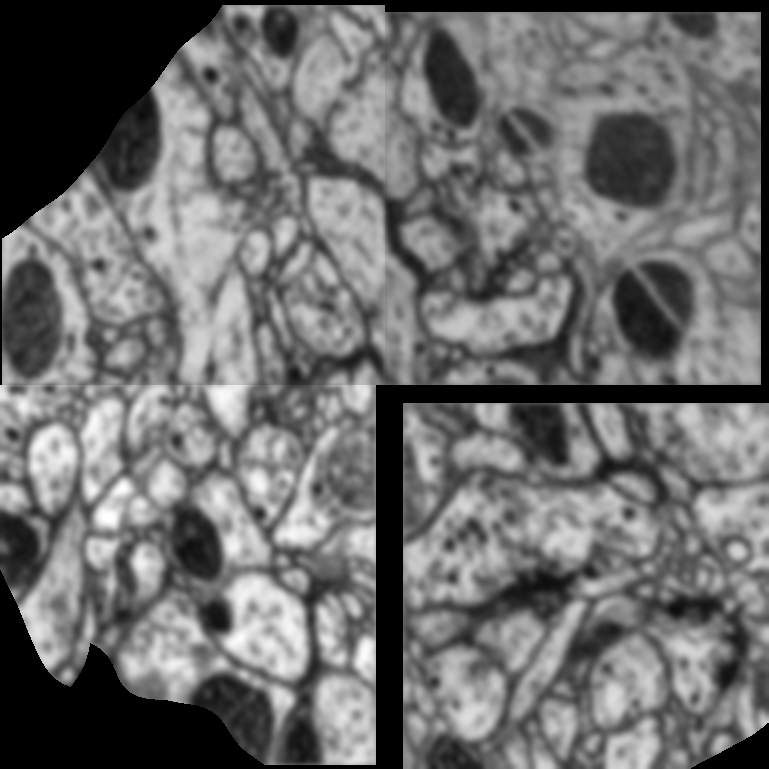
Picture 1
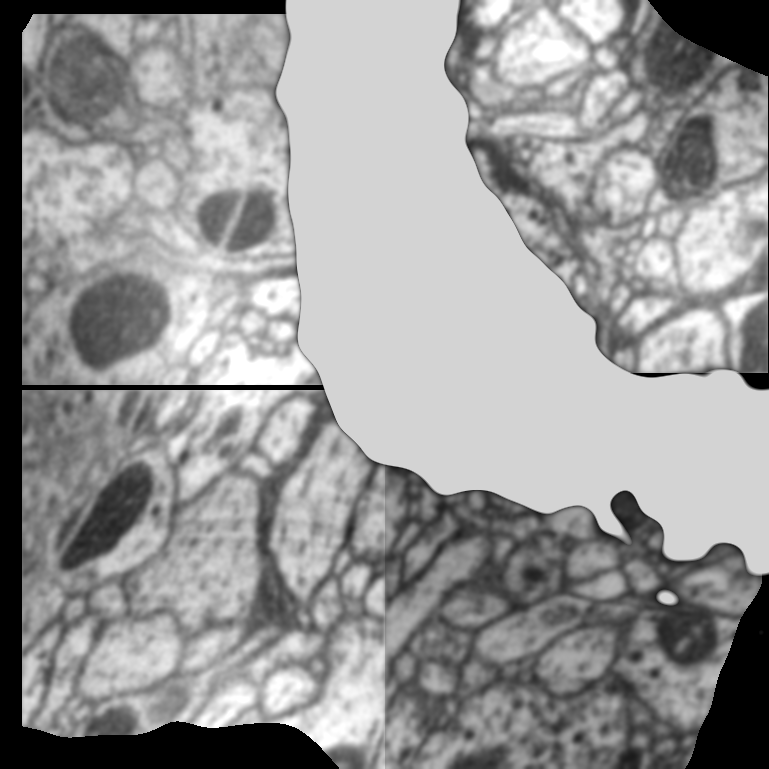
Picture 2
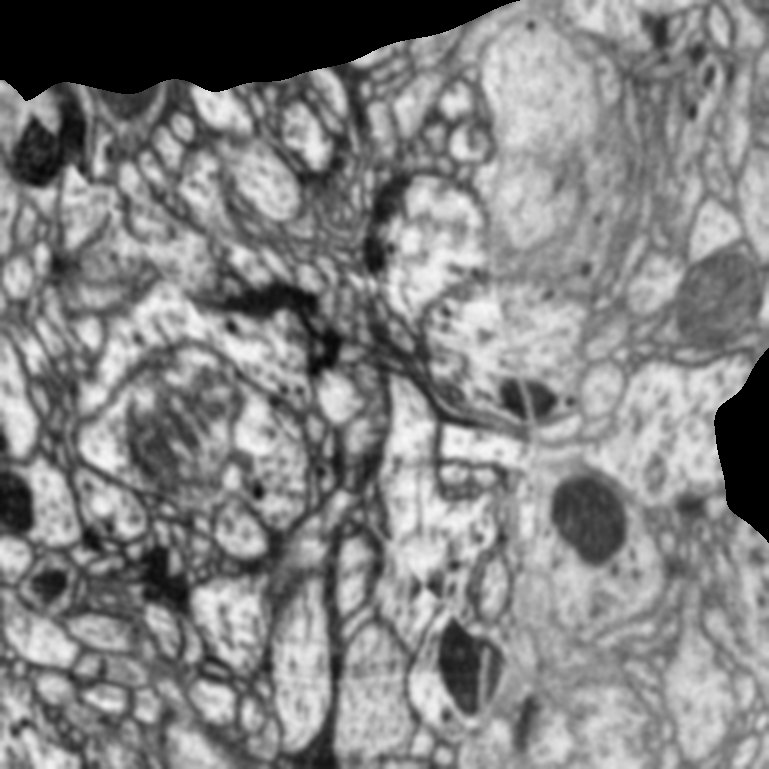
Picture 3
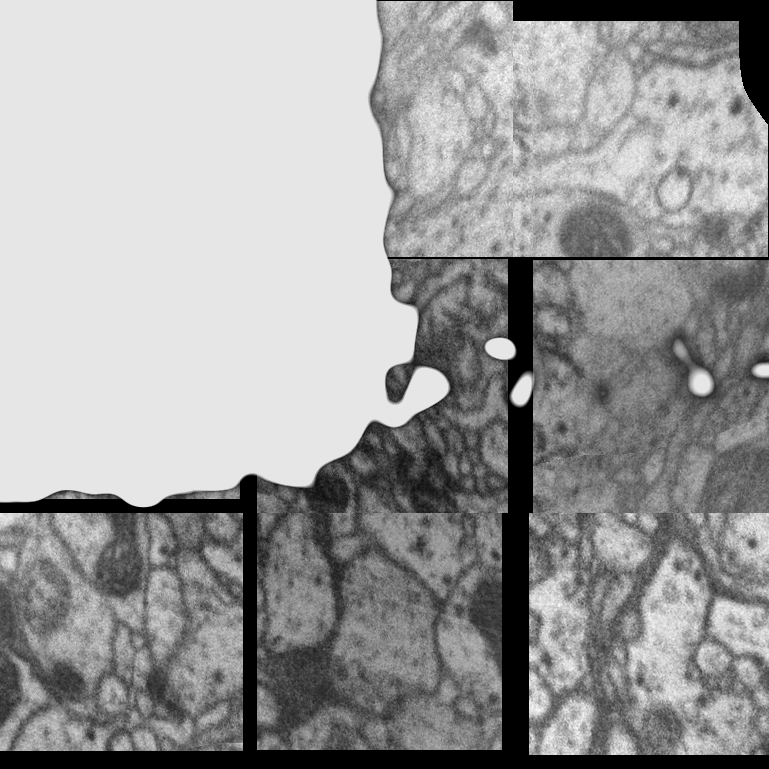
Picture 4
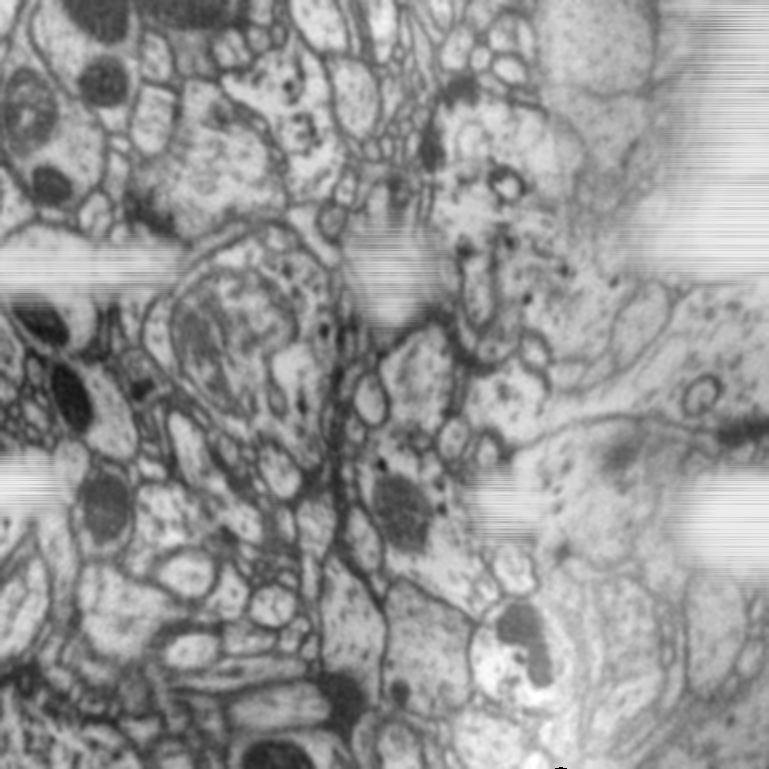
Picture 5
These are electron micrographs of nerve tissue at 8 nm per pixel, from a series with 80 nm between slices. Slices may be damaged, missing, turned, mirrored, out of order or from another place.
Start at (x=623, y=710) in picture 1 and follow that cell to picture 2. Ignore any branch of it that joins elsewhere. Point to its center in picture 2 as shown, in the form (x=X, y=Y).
(x=544, y=45)

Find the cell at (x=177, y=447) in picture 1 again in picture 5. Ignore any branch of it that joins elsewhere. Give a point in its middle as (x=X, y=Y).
(x=101, y=513)

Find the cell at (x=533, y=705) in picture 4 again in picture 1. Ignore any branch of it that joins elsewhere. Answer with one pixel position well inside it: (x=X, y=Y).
(x=355, y=389)

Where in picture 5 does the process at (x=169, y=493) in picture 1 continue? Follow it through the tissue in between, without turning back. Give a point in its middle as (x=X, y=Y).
(x=69, y=462)

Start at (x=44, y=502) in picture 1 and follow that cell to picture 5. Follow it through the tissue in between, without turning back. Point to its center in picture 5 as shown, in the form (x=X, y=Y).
(x=16, y=619)

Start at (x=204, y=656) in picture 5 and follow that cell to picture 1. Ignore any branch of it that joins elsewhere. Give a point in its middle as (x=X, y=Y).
(x=122, y=355)

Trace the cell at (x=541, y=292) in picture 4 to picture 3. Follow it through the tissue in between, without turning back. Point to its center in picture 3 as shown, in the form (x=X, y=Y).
(x=455, y=102)

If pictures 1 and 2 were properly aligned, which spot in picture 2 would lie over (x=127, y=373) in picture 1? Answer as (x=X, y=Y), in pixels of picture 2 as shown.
(x=463, y=663)

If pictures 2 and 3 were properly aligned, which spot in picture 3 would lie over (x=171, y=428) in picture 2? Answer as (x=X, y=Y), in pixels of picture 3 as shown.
(x=480, y=593)

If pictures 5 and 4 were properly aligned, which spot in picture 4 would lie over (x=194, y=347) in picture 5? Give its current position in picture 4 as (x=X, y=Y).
(x=434, y=353)

